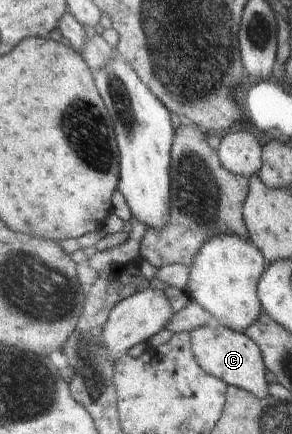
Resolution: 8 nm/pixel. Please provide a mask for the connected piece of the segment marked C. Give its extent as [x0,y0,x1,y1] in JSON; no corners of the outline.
[190,322,271,398]

